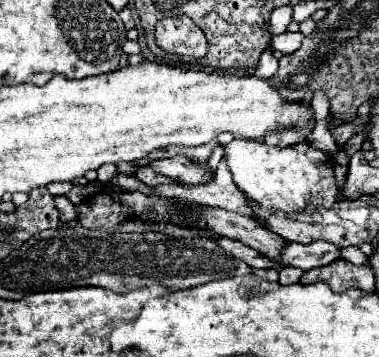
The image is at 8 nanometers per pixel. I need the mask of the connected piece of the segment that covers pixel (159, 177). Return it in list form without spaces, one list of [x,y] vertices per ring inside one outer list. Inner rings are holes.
[[[139,168],[137,170],[137,180],[141,180],[143,184],[147,184],[147,186],[159,186],[159,184],[173,184],[173,180],[171,178],[167,178],[167,176],[163,176],[163,174],[157,174],[155,170],[151,170],[151,168]]]

